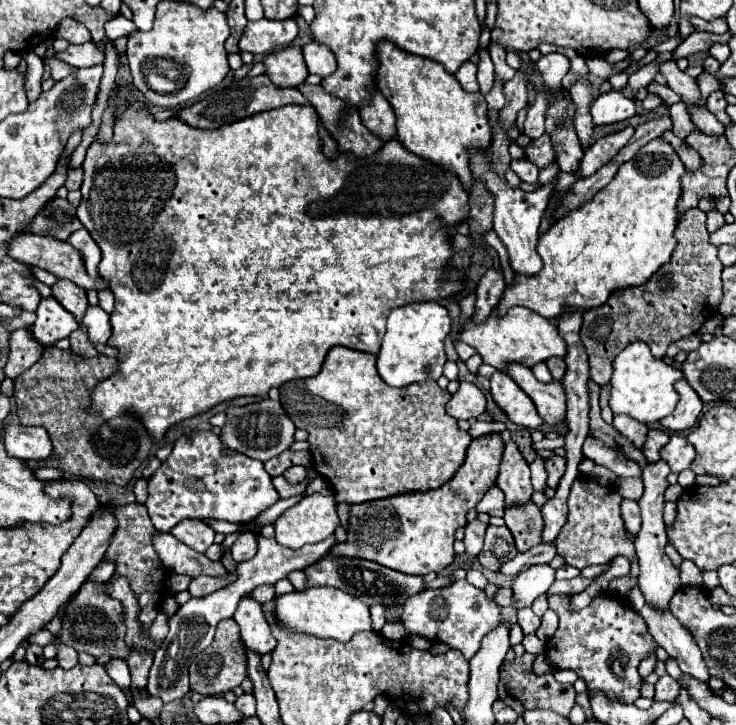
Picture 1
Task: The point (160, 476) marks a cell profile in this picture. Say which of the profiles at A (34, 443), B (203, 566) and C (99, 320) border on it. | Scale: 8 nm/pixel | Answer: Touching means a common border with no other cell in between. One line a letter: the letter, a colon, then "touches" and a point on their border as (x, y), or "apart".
A: apart
B: touches (163, 531)
C: apart

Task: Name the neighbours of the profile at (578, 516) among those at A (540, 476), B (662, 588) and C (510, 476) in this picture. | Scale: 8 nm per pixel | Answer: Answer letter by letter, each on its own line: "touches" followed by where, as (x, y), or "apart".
A: apart
B: touches (634, 547)
C: apart

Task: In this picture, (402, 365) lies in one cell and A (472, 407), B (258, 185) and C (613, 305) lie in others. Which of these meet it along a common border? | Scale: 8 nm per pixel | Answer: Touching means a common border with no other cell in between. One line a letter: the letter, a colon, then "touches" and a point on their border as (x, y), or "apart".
A: apart
B: touches (399, 307)
C: apart

